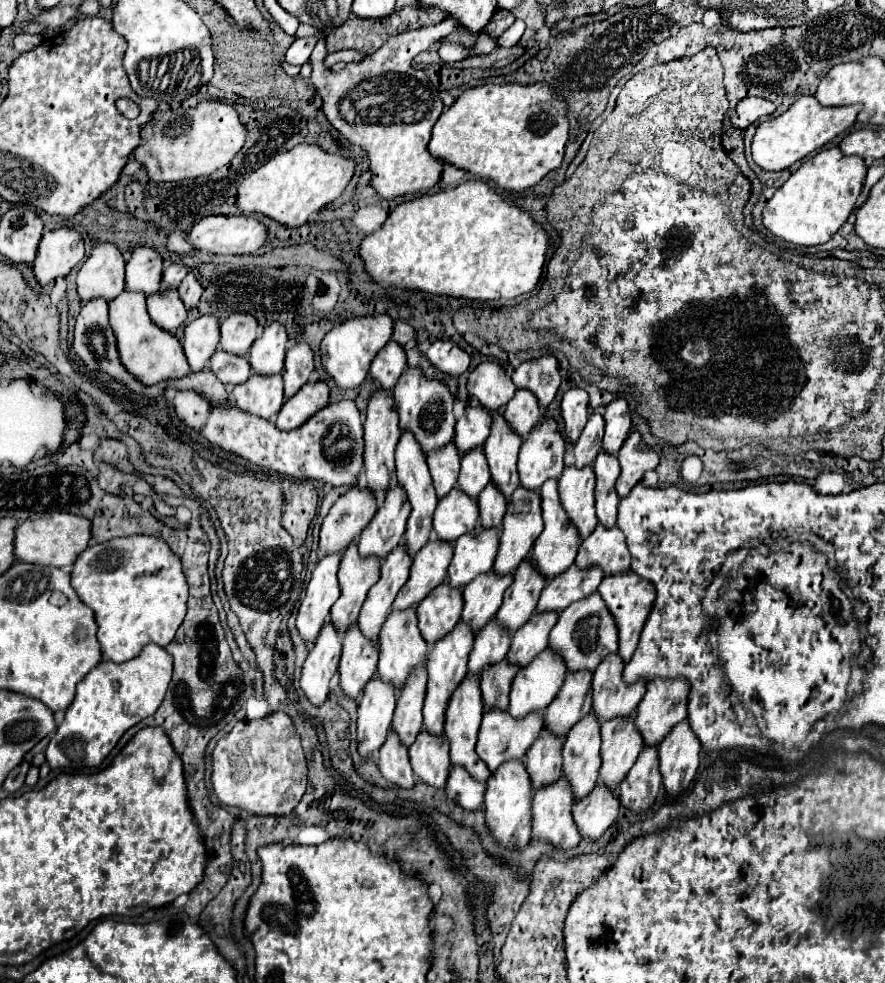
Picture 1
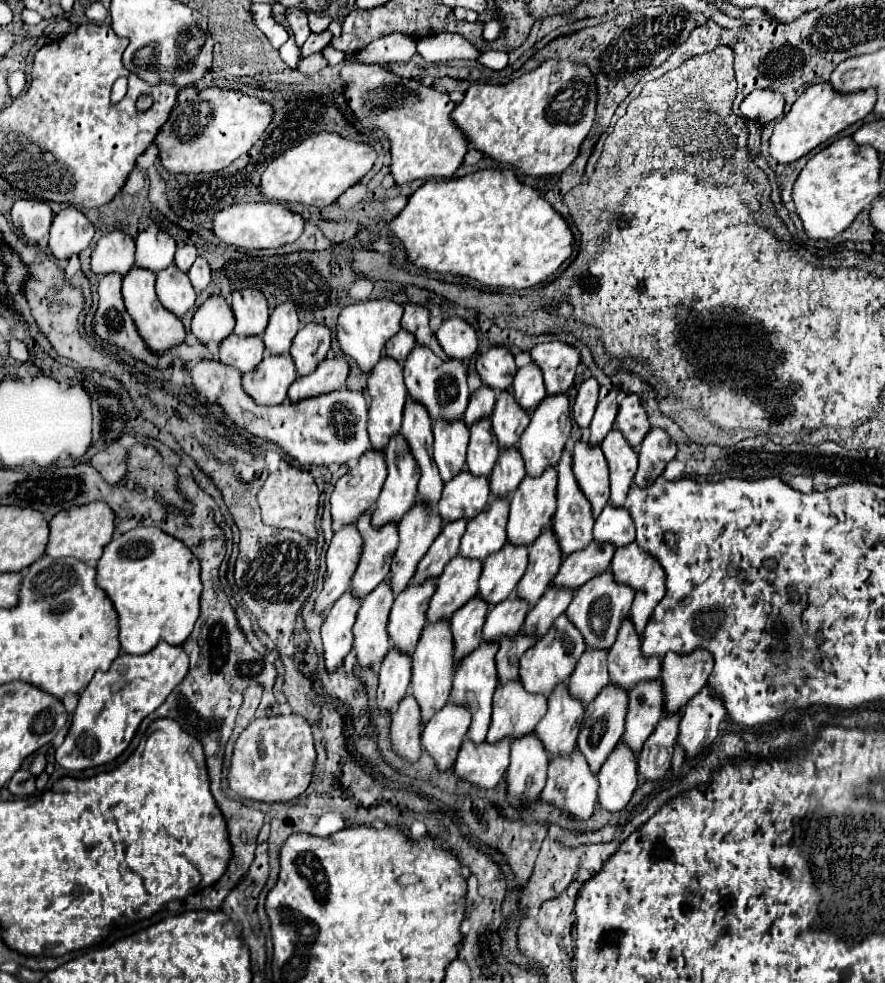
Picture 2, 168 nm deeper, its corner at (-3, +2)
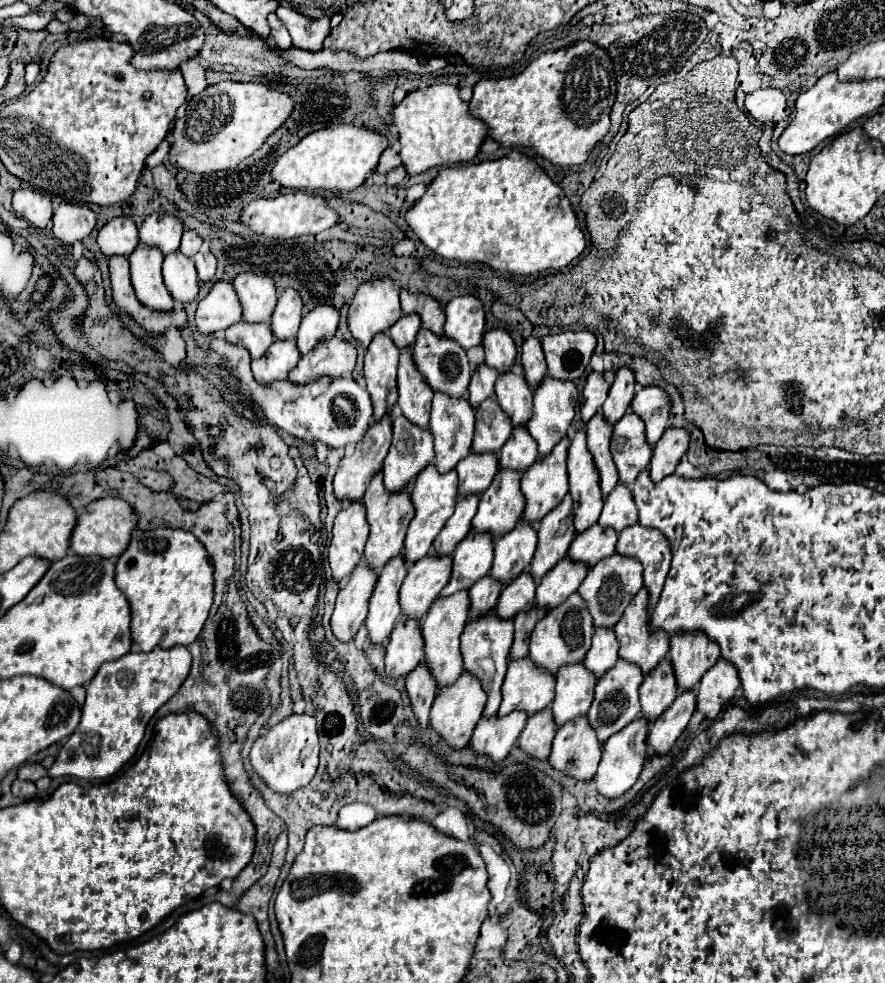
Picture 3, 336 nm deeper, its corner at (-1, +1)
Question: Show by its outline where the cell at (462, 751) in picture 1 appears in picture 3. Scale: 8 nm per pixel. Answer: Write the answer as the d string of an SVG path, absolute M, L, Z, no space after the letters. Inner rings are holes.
M484 615L484 619L476 619L476 623L468 623L464 627L462 643L460 643L464 671L474 675L476 679L480 679L482 689L488 695L488 703L482 713L482 717L486 717L486 719L496 715L498 707L500 707L500 687L502 687L506 667L508 667L508 647L510 645L512 645L512 621L496 619L496 615ZM486 665L490 665L492 671L486 669Z

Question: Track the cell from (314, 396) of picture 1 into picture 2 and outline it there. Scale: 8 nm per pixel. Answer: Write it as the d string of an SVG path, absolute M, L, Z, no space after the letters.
M326 358L318 362L314 374L296 378L292 382L288 390L288 398L292 402L298 402L302 398L320 396L320 394L328 394L338 388L344 388L348 372L350 372L350 364L346 362L346 358L330 358L330 360Z

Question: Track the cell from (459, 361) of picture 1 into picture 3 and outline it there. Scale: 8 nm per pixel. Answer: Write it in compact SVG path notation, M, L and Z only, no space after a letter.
M454 297L446 309L444 335L456 341L462 349L470 349L482 343L484 335L484 307L476 297Z

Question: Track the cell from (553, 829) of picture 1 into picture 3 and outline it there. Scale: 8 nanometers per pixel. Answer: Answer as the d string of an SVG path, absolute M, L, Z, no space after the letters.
M576 719L568 723L568 727L556 731L548 761L556 771L574 777L576 781L592 781L600 755L602 749L596 733L588 727L586 719Z

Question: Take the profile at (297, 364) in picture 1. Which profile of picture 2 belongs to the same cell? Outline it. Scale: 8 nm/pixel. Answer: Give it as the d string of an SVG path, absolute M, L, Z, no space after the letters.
M306 324L298 330L290 348L290 356L296 364L298 376L314 372L316 364L326 358L326 352L330 350L330 340L332 332L328 330L328 326L322 324Z

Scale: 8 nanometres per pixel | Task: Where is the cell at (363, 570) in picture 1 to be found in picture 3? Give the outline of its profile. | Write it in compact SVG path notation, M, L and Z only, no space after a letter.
M380 473L376 475L376 479L372 479L372 483L368 483L368 491L364 493L362 503L366 507L366 521L370 525L370 537L364 549L364 561L368 567L380 573L382 567L390 559L398 557L402 551L404 531L408 527L408 519L412 519L412 501L408 499L408 491L404 491L404 495L388 495L388 491L384 491L382 473Z

